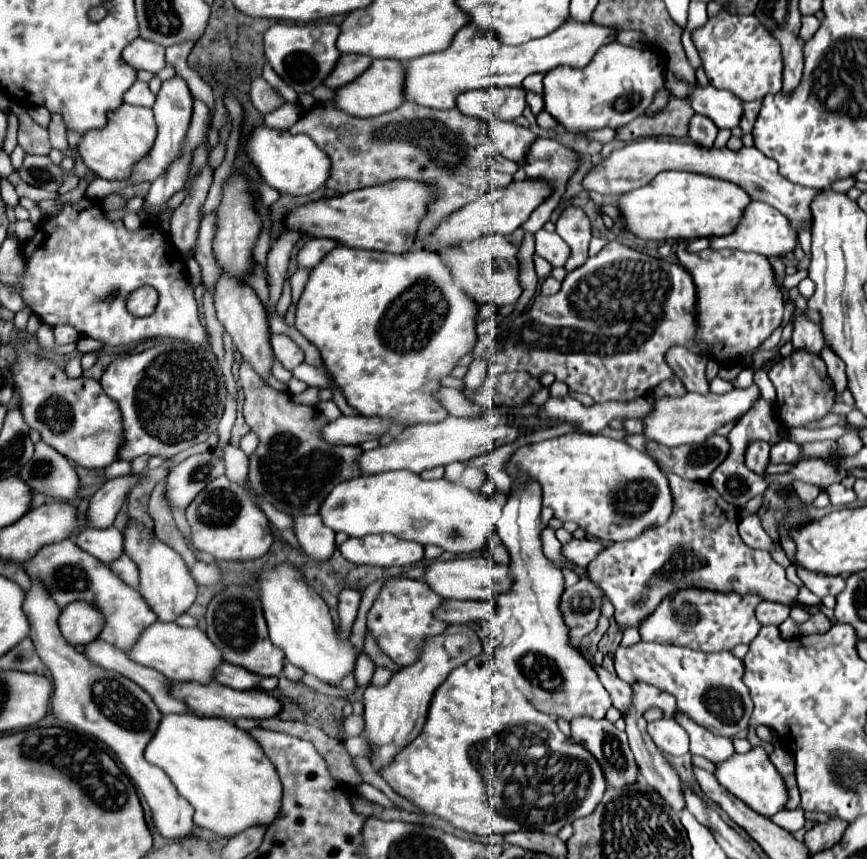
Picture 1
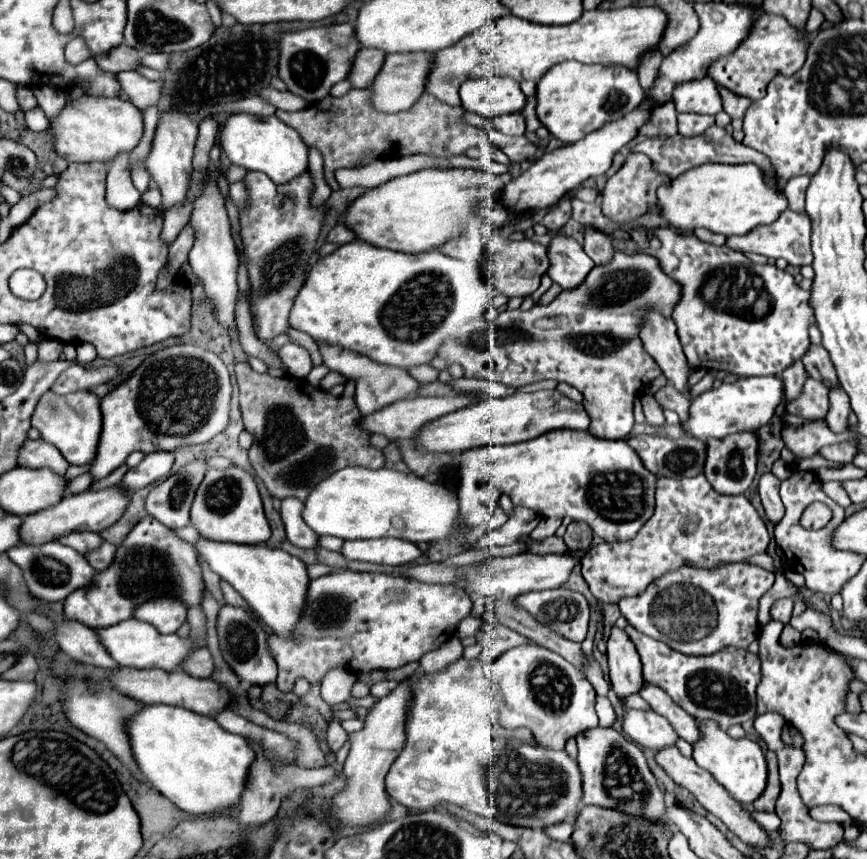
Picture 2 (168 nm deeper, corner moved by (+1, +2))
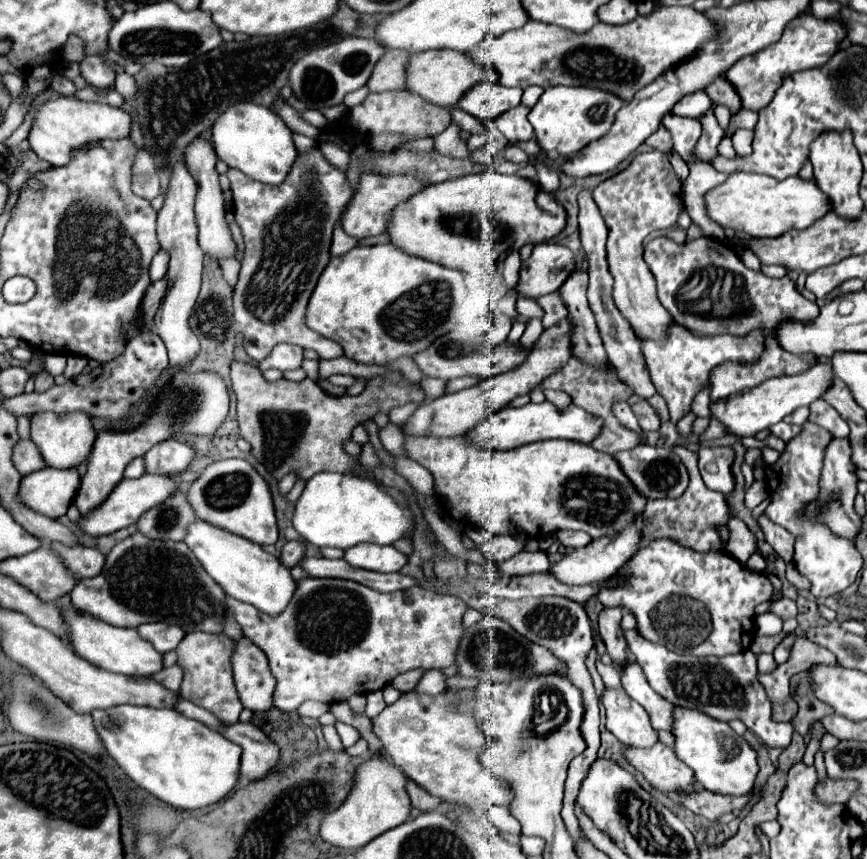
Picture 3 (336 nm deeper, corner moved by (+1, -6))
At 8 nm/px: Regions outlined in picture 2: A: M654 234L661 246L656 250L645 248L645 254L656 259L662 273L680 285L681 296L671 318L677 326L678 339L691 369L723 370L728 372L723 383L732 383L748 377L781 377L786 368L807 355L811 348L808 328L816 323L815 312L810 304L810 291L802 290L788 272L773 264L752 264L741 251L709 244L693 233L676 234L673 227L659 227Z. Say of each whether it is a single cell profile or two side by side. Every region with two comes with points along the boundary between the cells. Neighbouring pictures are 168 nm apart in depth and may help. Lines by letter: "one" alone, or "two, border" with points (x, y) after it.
A: one

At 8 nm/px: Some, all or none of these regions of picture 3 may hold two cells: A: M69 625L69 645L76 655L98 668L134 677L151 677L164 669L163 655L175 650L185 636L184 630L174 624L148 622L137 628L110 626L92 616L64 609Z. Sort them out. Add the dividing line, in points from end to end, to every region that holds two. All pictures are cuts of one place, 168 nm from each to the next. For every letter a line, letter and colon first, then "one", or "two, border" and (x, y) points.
A: two, border (137, 628), (137, 631), (157, 651), (163, 654)

